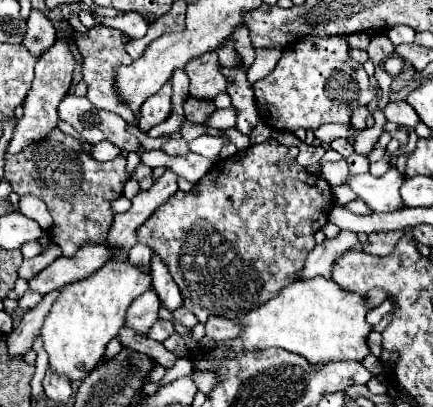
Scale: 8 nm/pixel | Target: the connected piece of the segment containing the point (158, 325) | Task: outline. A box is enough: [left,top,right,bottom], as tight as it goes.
[148,320,174,342]

